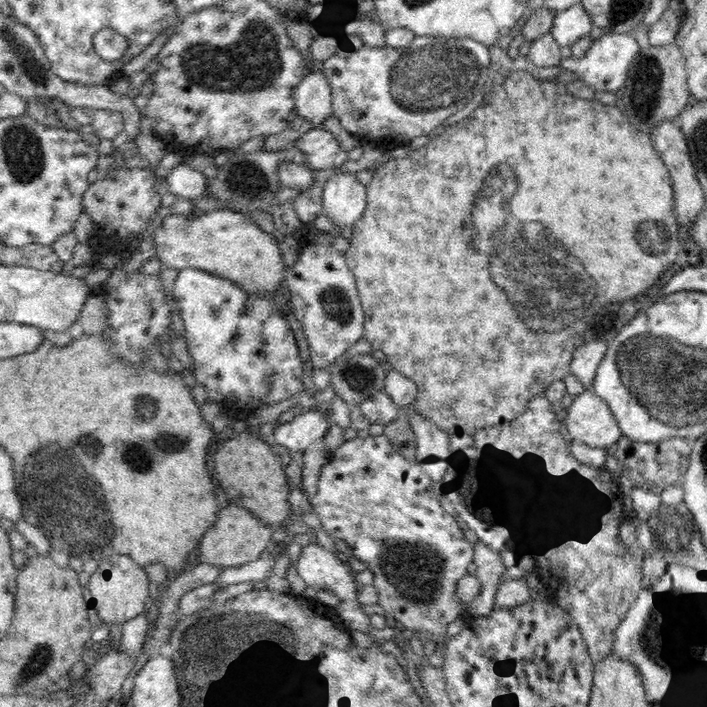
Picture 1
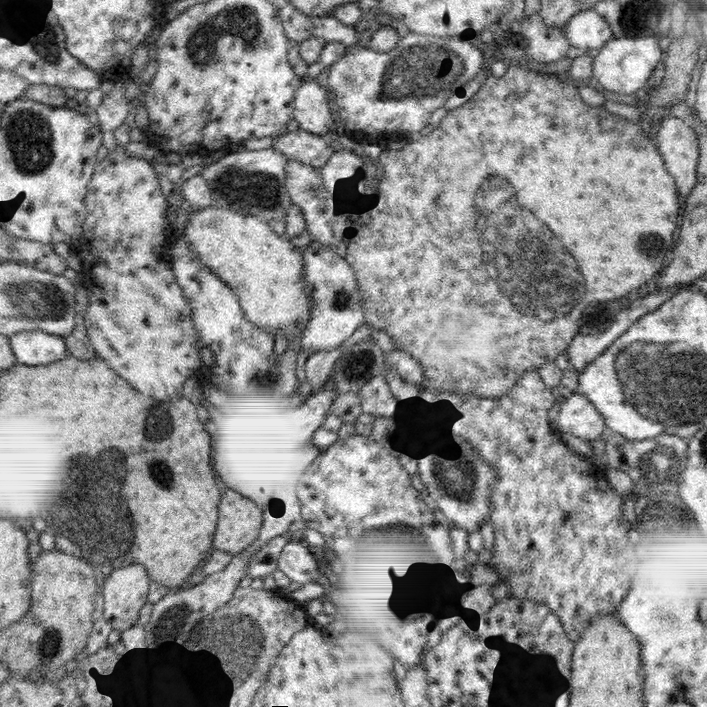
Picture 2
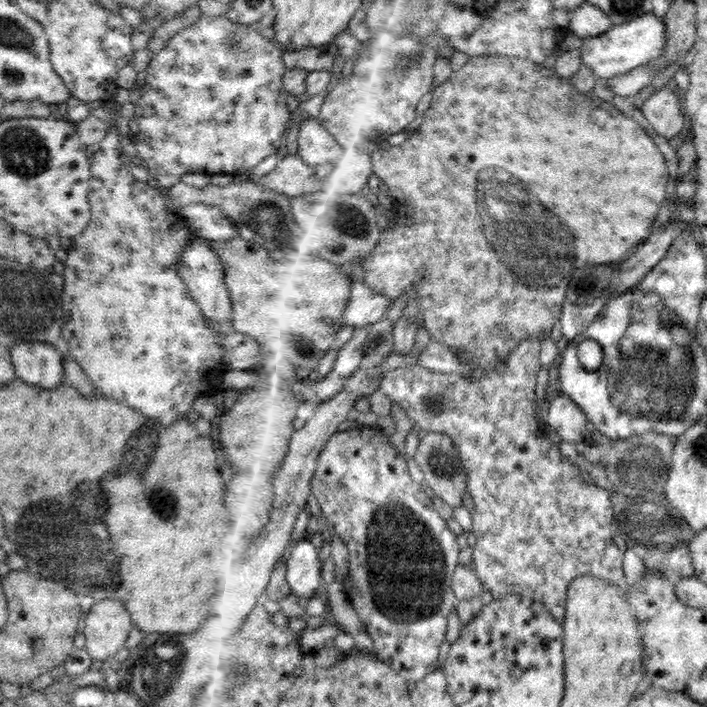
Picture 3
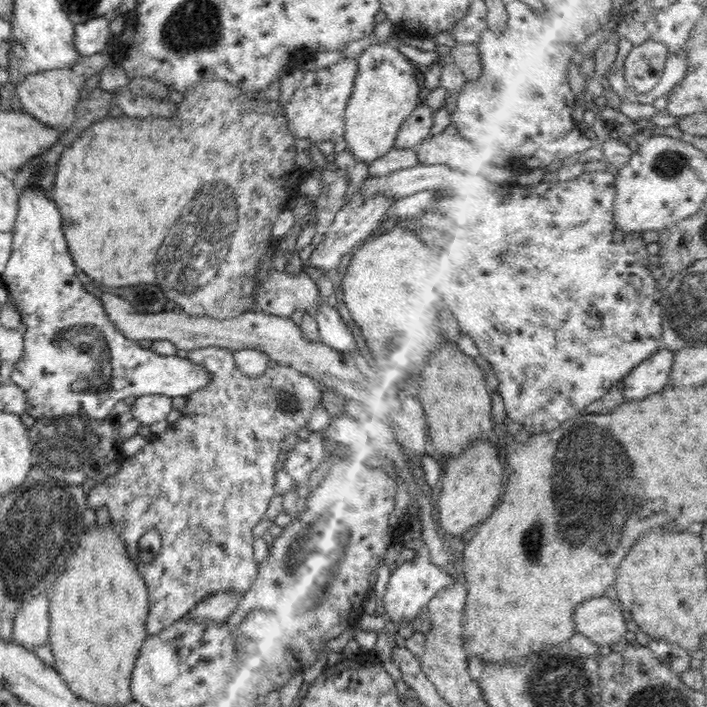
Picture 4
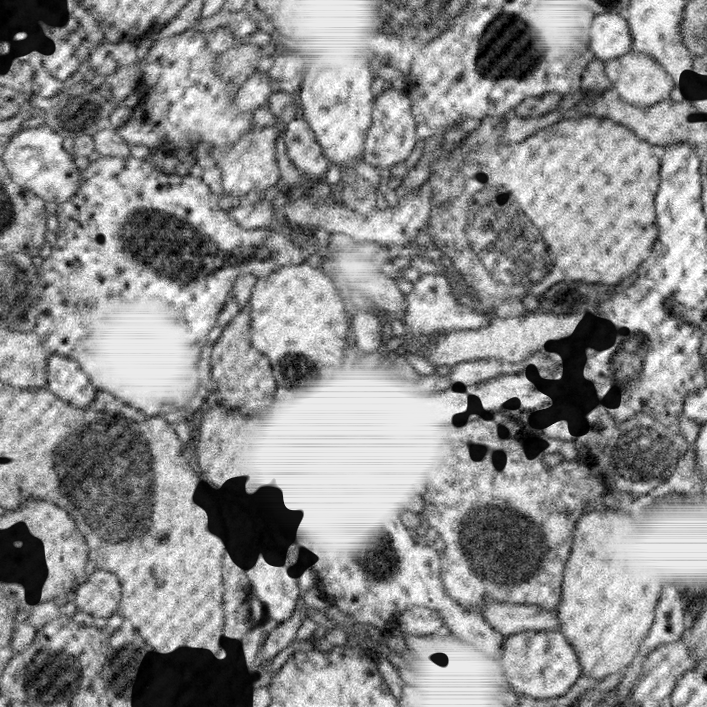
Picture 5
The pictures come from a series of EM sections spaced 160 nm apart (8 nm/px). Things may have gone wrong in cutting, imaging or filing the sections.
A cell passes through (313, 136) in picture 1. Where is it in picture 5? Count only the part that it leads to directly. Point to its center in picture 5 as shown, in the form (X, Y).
(250, 164)

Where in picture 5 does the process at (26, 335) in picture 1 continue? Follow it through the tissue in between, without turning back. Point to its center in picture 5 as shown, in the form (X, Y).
(66, 377)

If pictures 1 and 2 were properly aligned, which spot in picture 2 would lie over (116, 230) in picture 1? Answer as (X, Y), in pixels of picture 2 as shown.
(120, 227)

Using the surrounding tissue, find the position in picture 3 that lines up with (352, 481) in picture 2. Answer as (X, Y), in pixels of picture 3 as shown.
(366, 464)

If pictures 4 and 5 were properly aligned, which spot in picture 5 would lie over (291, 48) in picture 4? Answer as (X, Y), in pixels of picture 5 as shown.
(426, 66)

